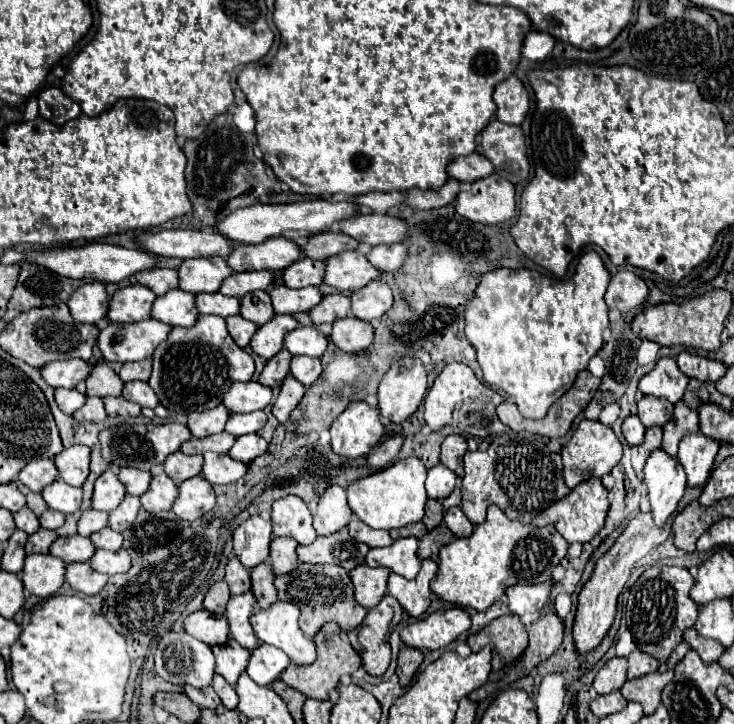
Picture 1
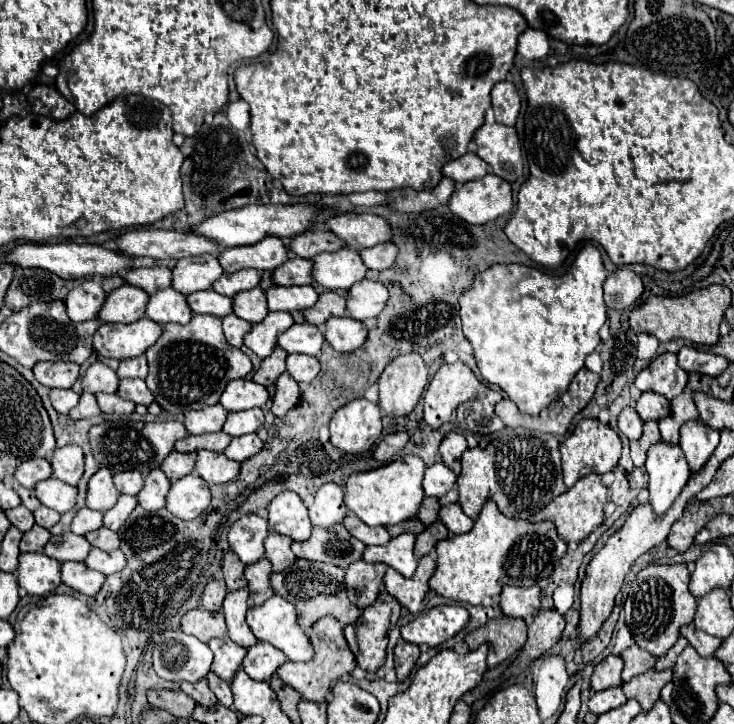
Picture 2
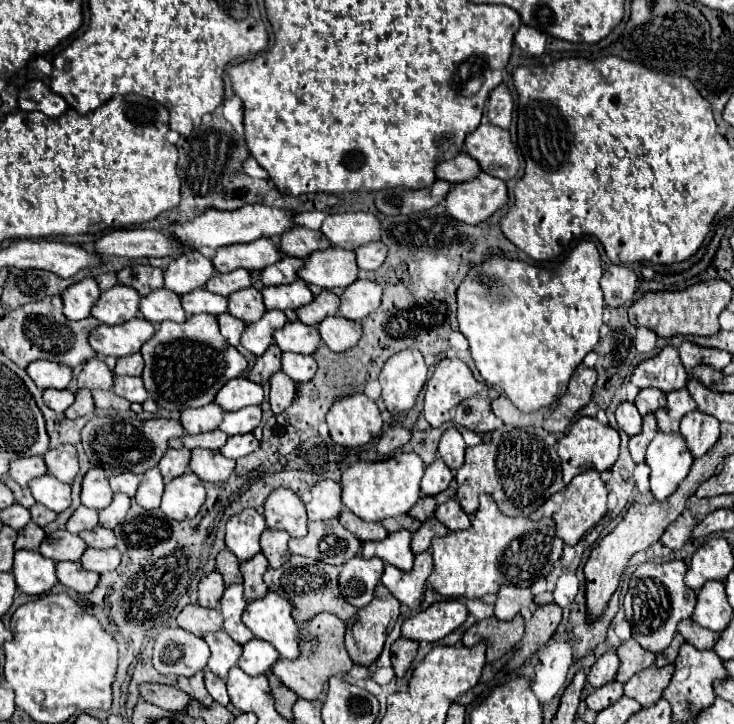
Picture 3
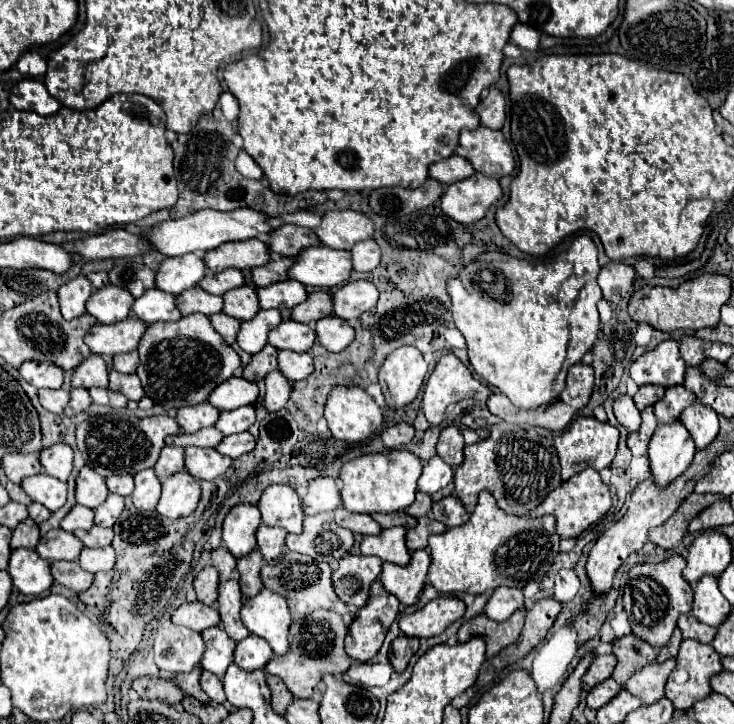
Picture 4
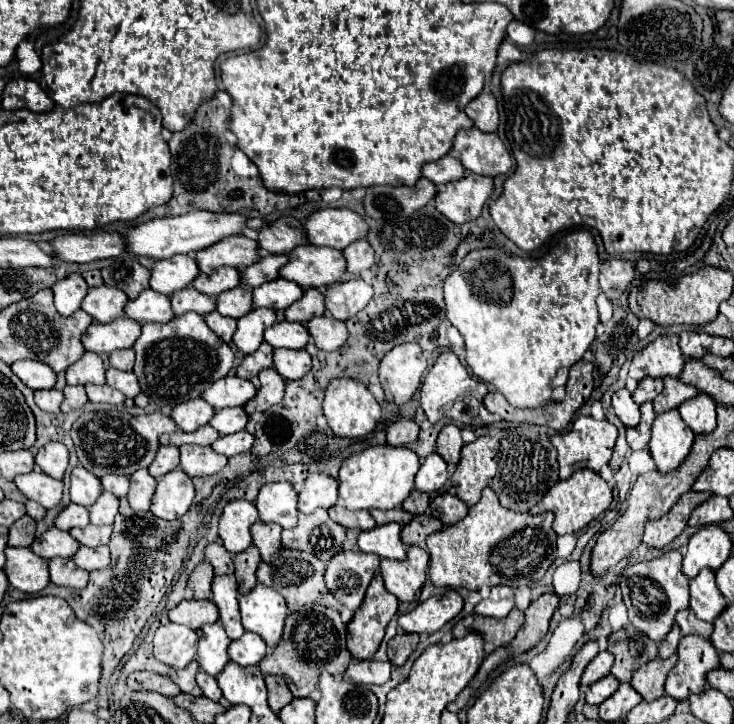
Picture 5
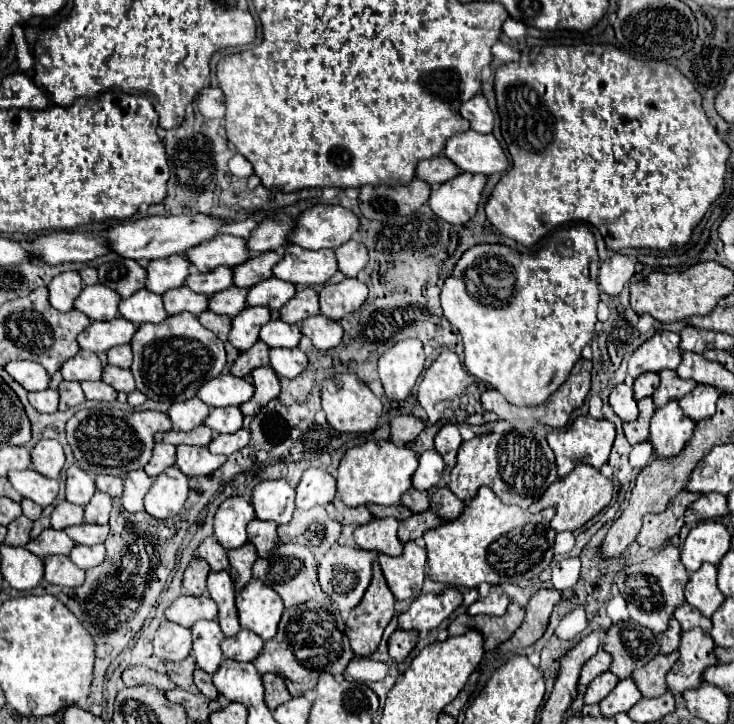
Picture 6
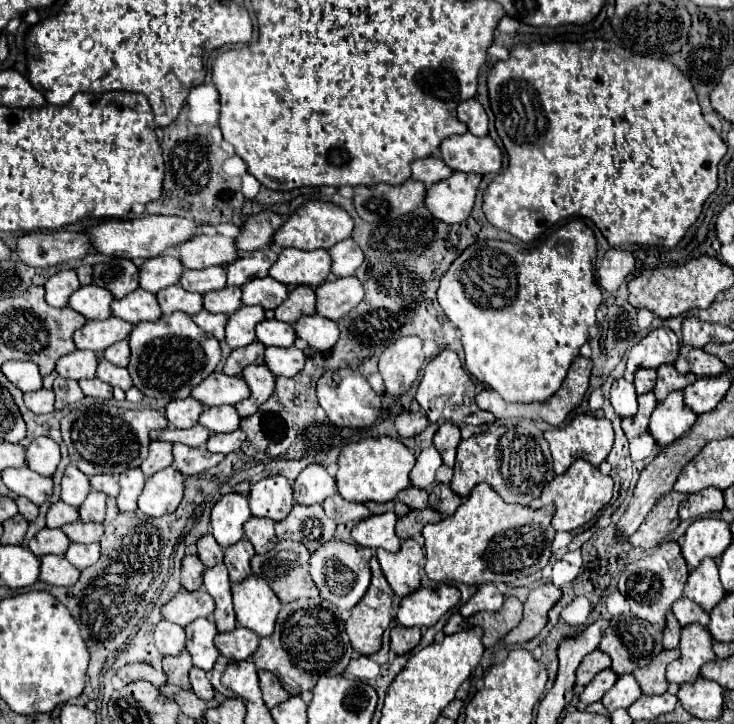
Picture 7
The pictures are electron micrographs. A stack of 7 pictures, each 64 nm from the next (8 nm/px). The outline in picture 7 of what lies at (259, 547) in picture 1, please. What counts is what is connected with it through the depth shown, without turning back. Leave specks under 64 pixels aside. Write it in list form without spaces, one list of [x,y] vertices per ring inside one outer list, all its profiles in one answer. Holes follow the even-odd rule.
[[[226,494],[212,508],[212,536],[222,548],[244,538],[244,524],[252,518],[248,498],[242,494]]]

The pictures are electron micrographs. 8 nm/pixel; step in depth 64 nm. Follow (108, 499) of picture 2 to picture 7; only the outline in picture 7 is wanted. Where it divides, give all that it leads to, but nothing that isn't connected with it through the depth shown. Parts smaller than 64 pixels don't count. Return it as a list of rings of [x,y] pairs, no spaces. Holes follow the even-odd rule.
[[[70,464],[64,470],[64,478],[62,478],[62,500],[70,506],[80,506],[90,490],[92,486],[88,484],[88,476],[84,476],[76,468],[76,464]]]

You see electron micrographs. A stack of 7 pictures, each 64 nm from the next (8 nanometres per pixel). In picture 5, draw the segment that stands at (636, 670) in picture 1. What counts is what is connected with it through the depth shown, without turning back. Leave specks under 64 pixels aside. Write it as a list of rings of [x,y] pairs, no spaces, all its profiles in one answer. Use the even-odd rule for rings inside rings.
[[[626,626],[618,632],[612,632],[612,636],[608,638],[608,650],[616,658],[612,666],[612,676],[618,682],[630,682],[636,668],[658,656],[658,644],[634,626]]]

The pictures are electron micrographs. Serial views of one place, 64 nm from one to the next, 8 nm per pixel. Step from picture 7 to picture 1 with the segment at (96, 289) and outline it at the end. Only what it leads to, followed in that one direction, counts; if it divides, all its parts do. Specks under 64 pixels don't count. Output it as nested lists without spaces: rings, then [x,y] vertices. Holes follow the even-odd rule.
[[[132,284],[126,288],[120,288],[112,300],[108,310],[108,320],[112,322],[140,322],[150,318],[152,304],[158,296],[144,288],[142,284]]]

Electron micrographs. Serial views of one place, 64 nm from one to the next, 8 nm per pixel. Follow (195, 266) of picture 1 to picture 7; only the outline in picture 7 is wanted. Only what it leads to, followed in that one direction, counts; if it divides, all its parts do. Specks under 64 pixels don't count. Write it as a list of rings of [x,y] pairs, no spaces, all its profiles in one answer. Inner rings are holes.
[[[156,256],[144,262],[140,268],[140,288],[158,294],[160,290],[174,286],[180,282],[184,266],[180,264],[178,256]]]

